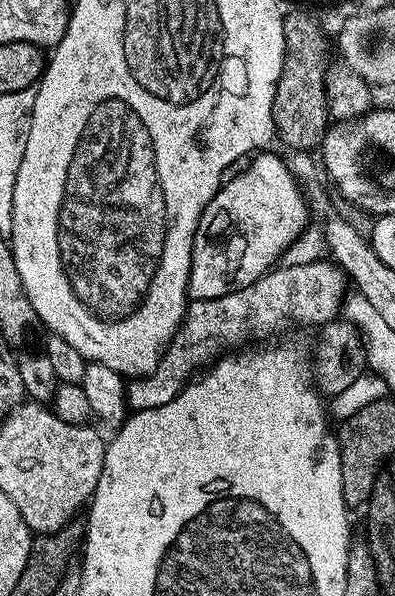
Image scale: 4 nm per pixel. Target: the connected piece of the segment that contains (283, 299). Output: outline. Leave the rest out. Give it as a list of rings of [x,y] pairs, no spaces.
[[[327,259],[297,267],[280,264],[264,273],[261,279],[249,283],[249,287],[241,287],[217,299],[192,300],[153,375],[132,380],[126,386],[128,406],[138,411],[169,403],[192,380],[196,371],[210,366],[220,355],[250,342],[247,341],[250,337],[263,337],[290,321],[322,327],[336,320],[345,298],[343,281],[345,285],[343,270]]]

